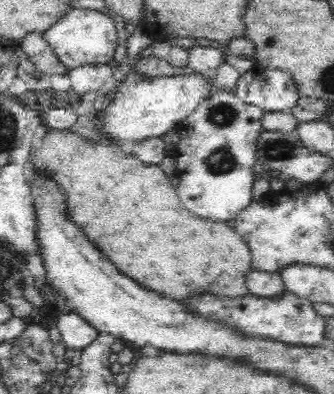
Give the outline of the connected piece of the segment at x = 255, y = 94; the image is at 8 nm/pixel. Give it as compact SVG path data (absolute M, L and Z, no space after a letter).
M255 64L248 72L241 74L236 82L236 92L244 102L260 107L263 112L290 112L300 100L300 93L296 88L296 81L286 71L271 69L260 64Z

